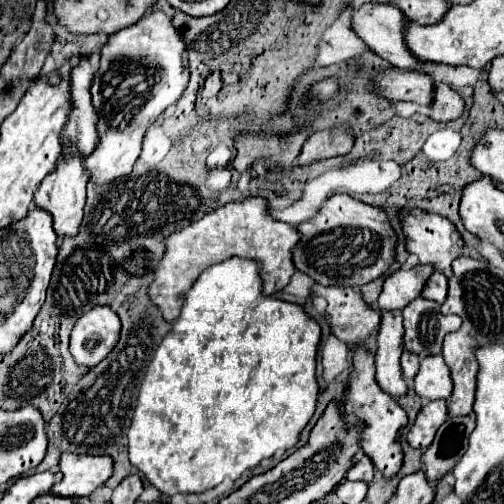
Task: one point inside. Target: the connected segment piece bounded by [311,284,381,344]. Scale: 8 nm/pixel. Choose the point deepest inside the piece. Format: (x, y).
(352, 320)

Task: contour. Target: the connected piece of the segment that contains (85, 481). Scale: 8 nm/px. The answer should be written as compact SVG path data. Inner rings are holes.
M63 454L59 462L59 470L63 472L63 480L59 486L53 486L51 492L59 496L89 496L99 486L107 482L113 474L113 458L109 454L89 456L89 454Z

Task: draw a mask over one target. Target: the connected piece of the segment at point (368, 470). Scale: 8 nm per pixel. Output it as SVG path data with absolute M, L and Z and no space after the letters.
M363 456L349 472L347 472L347 480L365 480L371 482L375 474L375 464L369 456Z

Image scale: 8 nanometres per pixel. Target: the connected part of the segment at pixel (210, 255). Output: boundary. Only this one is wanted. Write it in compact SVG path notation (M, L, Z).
M255 196L241 202L229 202L167 238L165 256L155 272L155 280L149 286L149 296L163 312L165 320L175 320L185 304L185 294L189 292L191 284L195 284L199 274L211 264L223 262L233 254L261 262L261 276L265 280L263 290L267 296L277 294L297 272L293 264L293 248L297 242L299 230L293 224L271 218L265 198Z

